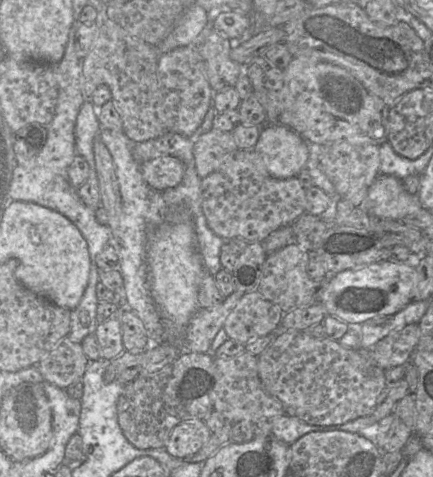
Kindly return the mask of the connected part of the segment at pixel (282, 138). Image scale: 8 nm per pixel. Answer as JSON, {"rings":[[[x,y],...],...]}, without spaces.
{"rings":[[[280,124],[262,126],[253,150],[261,157],[269,175],[278,179],[296,177],[299,170],[305,167],[308,158],[308,142]]]}

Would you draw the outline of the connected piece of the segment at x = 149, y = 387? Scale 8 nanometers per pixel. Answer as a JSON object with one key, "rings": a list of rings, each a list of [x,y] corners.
{"rings":[[[182,352],[173,362],[152,375],[138,375],[125,384],[117,401],[117,421],[126,439],[136,448],[164,448],[173,428],[189,420],[204,420],[212,409],[211,393],[215,384],[214,357],[211,353]]]}

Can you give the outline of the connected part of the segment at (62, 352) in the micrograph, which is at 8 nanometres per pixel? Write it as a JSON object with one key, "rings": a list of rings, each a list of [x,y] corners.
{"rings":[[[66,337],[37,364],[37,369],[44,381],[65,389],[82,380],[89,362],[81,344]]]}

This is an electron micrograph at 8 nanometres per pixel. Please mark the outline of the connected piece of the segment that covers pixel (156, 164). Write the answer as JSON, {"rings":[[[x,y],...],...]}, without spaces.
{"rings":[[[162,156],[140,165],[145,183],[152,189],[162,192],[177,186],[183,179],[185,166],[172,156]]]}

